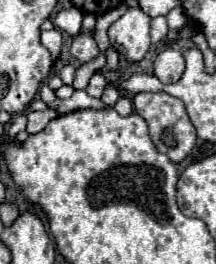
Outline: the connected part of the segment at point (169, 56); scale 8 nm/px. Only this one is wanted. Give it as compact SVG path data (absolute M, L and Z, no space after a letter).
M164 50L154 62L154 76L164 82L178 82L184 72L184 56L178 50Z

